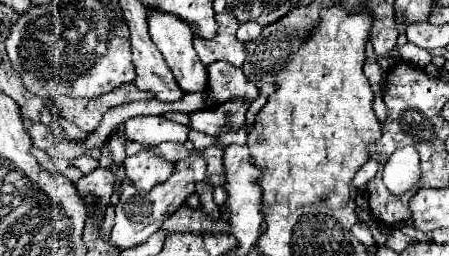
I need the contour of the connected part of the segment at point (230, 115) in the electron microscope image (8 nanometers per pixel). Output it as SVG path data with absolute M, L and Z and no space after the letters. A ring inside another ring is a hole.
M231 99L215 109L201 109L201 111L191 111L187 113L191 129L203 131L207 135L219 135L225 131L225 127L241 127L245 123L245 113L249 109L247 99Z

